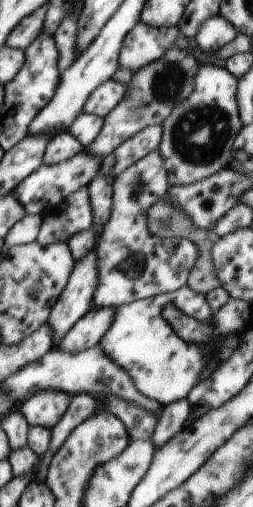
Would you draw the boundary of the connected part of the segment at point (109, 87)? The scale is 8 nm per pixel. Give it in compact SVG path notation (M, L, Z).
M114 78L109 79L92 92L84 104L83 111L105 118L124 99L126 90L126 84Z

